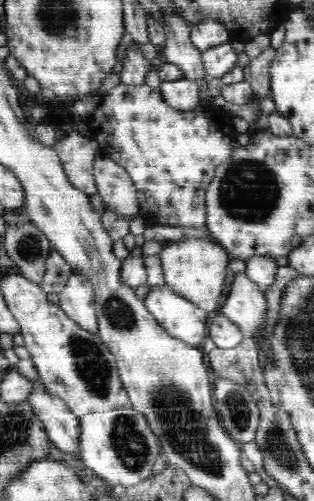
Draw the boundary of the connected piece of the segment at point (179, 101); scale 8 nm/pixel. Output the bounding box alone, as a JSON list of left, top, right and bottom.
[158,77,201,111]

